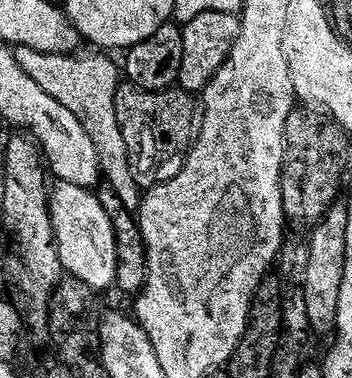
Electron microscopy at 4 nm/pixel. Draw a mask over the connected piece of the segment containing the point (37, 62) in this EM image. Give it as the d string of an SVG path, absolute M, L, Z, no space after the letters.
M22 46L16 50L16 59L18 64L22 64L22 72L26 72L26 76L30 76L30 80L36 81L38 88L42 88L42 92L46 92L46 96L54 96L54 100L58 100L58 104L62 104L62 108L70 108L70 112L74 112L74 116L78 116L82 128L86 128L86 136L90 136L90 140L94 140L94 148L98 148L98 160L100 161L100 173L103 181L112 186L114 192L118 192L122 204L126 204L128 210L139 211L142 201L142 187L134 180L134 172L130 172L130 156L126 152L126 140L122 140L122 128L118 128L116 94L122 85L121 67L115 66L108 59L107 53L84 53L47 54L46 52L38 52L34 48Z

